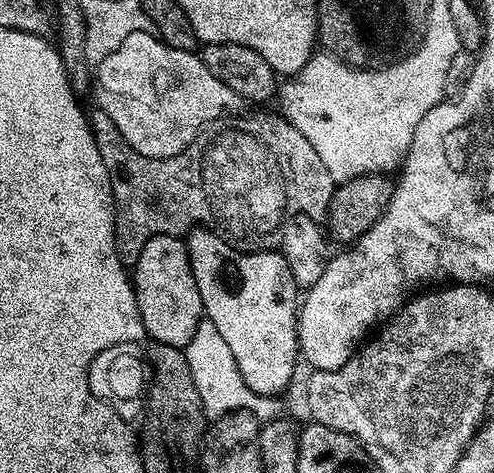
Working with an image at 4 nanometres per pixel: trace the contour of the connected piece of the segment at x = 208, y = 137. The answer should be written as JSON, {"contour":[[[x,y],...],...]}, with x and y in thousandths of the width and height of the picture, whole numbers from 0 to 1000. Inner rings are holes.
{"contour":[[[204,233],[180,243],[184,279],[196,298],[196,323],[213,340],[221,366],[225,412],[233,421],[233,524],[249,562],[271,567],[294,510],[320,497],[377,499],[395,482],[411,482],[443,497],[478,526],[500,526],[522,505],[571,482],[585,455],[623,455],[640,467],[662,461],[666,425],[680,387],[666,374],[666,357],[642,332],[642,315],[609,290],[603,273],[579,252],[557,243],[500,243],[484,239],[421,260],[417,273],[366,323],[340,336],[304,336],[277,323],[245,290],[237,264]]]}

